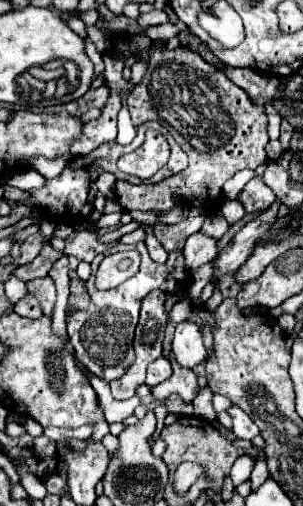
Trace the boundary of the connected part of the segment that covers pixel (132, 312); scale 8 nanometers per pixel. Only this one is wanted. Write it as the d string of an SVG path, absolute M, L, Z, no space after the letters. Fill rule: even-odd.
M140 242L138 246L124 246L124 244L116 244L114 248L98 254L92 262L92 276L86 282L88 294L90 294L90 306L82 312L74 312L72 316L68 316L68 338L70 344L74 346L76 358L84 364L84 368L88 372L92 372L94 376L112 382L116 378L120 378L132 364L134 364L134 348L132 348L132 340L134 340L134 326L138 324L138 312L142 306L142 298L150 292L150 290L164 290L168 294L184 294L184 288L188 288L190 284L190 276L184 268L184 256L182 252L174 252L168 256L166 264L156 264L146 250L146 244ZM134 248L140 252L140 270L136 276L128 278L124 284L120 284L114 290L108 292L100 292L94 286L94 274L98 264L102 262L104 256L114 254L118 250L128 250Z

